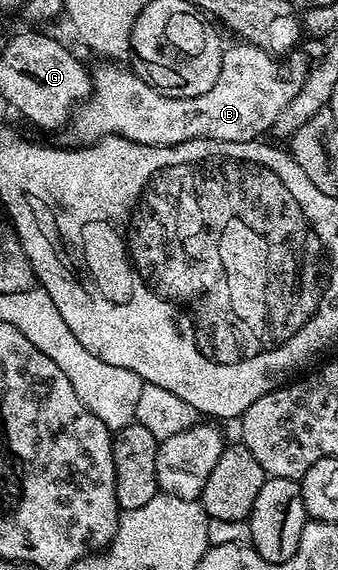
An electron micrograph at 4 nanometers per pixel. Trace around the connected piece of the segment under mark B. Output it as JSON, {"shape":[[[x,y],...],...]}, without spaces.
{"shape":[[[239,41],[236,47],[228,46],[223,52],[221,73],[217,73],[217,81],[209,93],[201,93],[201,97],[169,97],[160,93],[156,87],[136,75],[130,66],[120,65],[115,61],[99,61],[91,71],[91,94],[71,112],[70,120],[62,128],[62,142],[68,147],[88,147],[110,135],[125,137],[129,141],[137,141],[150,147],[172,147],[194,139],[212,139],[213,141],[229,141],[230,143],[253,143],[266,136],[272,124],[293,101],[297,90],[296,84],[290,83],[279,72],[276,56],[262,51],[251,43]]]}

